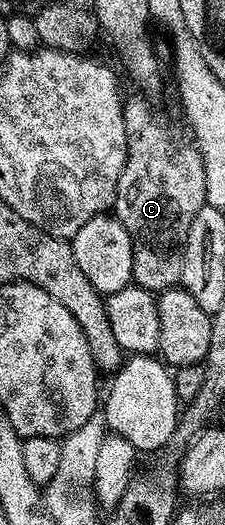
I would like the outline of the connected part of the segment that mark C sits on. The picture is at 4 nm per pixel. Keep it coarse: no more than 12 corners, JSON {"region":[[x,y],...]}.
{"region":[[145,98],[124,99],[115,217],[133,282],[181,281],[207,176]]}

